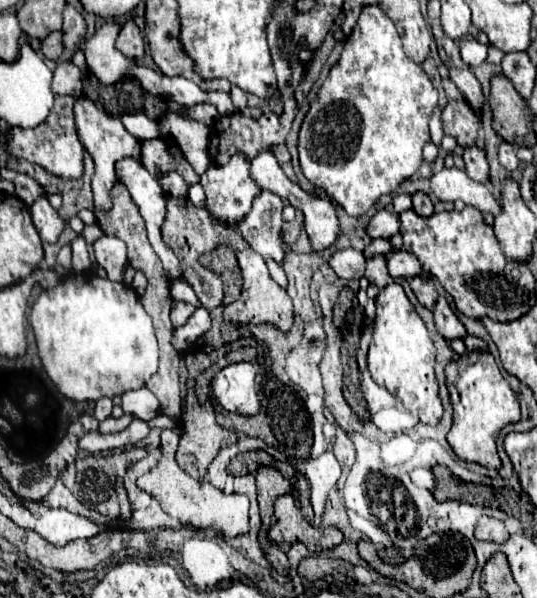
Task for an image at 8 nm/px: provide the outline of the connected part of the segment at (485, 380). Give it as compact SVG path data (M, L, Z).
M467 352L457 356L445 368L445 382L453 406L453 426L447 434L447 442L453 452L465 462L477 462L485 468L499 468L501 460L495 450L497 434L503 426L521 418L515 392L501 376L495 358L489 352Z

